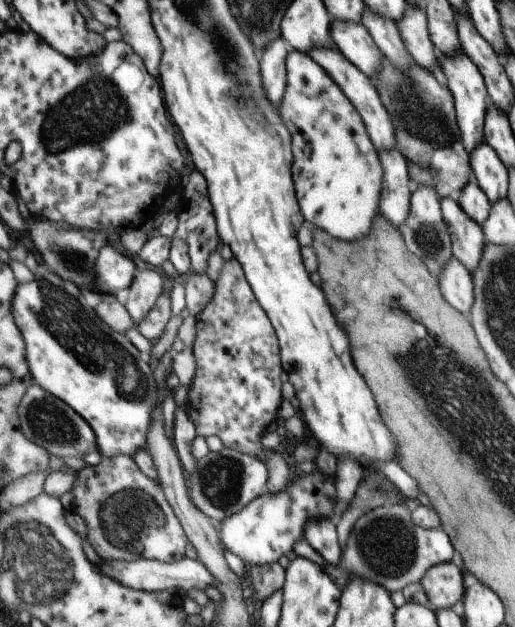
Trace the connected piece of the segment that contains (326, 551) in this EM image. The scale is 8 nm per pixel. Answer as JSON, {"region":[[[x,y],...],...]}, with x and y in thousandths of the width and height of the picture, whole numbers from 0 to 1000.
{"region":[[[635,826],[600,828],[590,841],[590,860],[639,901],[660,898],[660,874],[652,841]]]}

